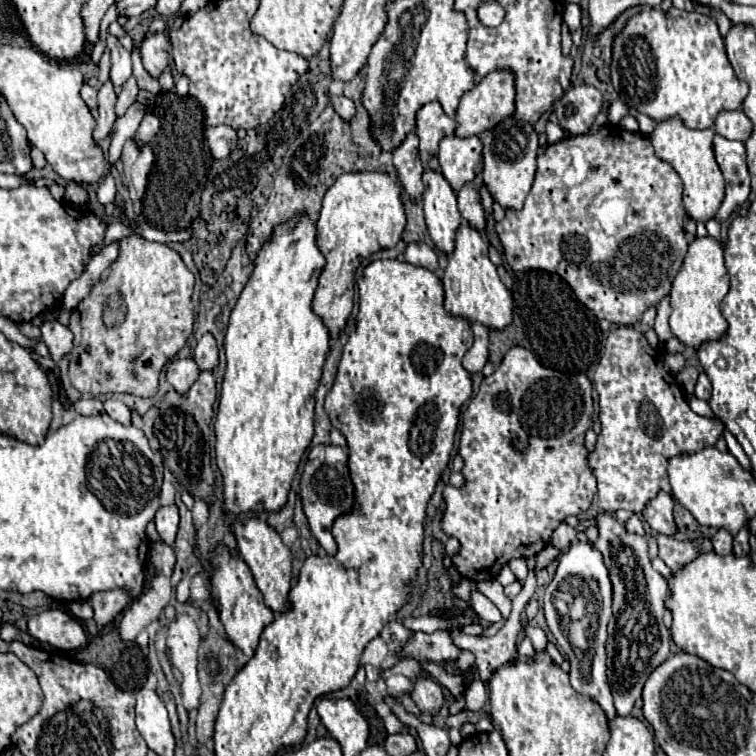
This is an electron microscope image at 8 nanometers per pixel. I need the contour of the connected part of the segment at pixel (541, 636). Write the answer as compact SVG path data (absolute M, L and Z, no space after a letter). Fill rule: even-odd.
M526 625L528 627L528 637L530 637L530 641L532 641L532 645L534 645L534 651L546 651L546 633L540 629L540 627L534 627L534 625Z

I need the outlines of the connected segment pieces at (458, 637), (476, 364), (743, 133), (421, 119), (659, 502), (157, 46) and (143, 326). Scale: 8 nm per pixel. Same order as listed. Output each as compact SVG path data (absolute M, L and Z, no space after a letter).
M528 557L528 559L526 559L526 563L528 563L530 573L528 573L528 577L526 577L526 581L524 581L524 587L522 587L520 595L512 601L512 605L514 605L512 615L508 617L508 621L504 623L504 627L500 627L500 631L498 631L494 637L472 637L472 635L464 635L464 633L460 633L460 629L458 629L458 627L450 629L454 643L456 643L458 647L462 647L462 649L470 649L470 651L476 655L476 667L478 667L478 675L480 675L480 681L482 681L482 683L486 683L486 681L490 679L490 675L492 675L492 673L494 673L500 665L504 665L506 661L516 659L516 657L518 657L518 653L516 653L516 635L522 631L520 615L524 613L524 605L528 603L528 599L532 597L532 593L534 593L534 591L536 591L536 587L538 587L538 585L536 585L536 577L534 577L536 557L534 557L534 559L530 559L530 557Z
M472 323L472 333L474 333L474 345L464 355L462 365L468 373L478 373L488 361L488 329L482 327L480 323Z
M722 111L716 117L716 125L714 125L716 133L720 133L726 139L732 141L746 141L752 133L752 121L740 111Z
M438 101L426 103L416 115L416 135L420 137L420 159L426 165L434 155L438 155L438 143L452 135L456 121L442 111Z
M660 491L652 501L646 503L644 511L642 511L642 519L650 525L652 531L662 533L662 535L674 535L676 533L676 523L672 517L672 507L674 501L670 495L666 495L664 491Z
M156 31L156 33L146 33L140 45L140 55L146 71L152 77L158 77L162 69L170 63L170 41L166 31Z
M138 235L120 239L120 255L110 265L106 279L92 285L86 299L72 311L70 331L74 335L74 349L68 355L70 381L80 393L130 393L136 397L152 397L158 391L158 375L162 367L186 345L194 325L192 305L194 275L184 265L182 257L164 243L150 243Z

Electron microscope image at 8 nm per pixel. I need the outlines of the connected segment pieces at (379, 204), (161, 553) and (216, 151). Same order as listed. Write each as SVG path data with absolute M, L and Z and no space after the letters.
M344 173L326 191L316 221L316 243L326 259L318 277L312 311L324 321L330 337L338 337L352 311L354 273L372 253L396 247L406 225L406 213L400 201L400 187L386 173Z
M162 541L152 543L150 545L150 561L152 561L152 565L156 567L158 573L170 577L172 569L174 569L174 563L176 563L174 549L170 545L164 545Z
M228 125L208 127L206 141L208 141L208 147L210 147L214 159L226 159L232 153L232 149L236 147L236 131Z

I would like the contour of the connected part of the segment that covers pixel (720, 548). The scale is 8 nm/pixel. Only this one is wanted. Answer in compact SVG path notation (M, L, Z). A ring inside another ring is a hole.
M718 529L716 535L712 537L712 545L718 555L730 555L732 553L732 535L726 529Z

